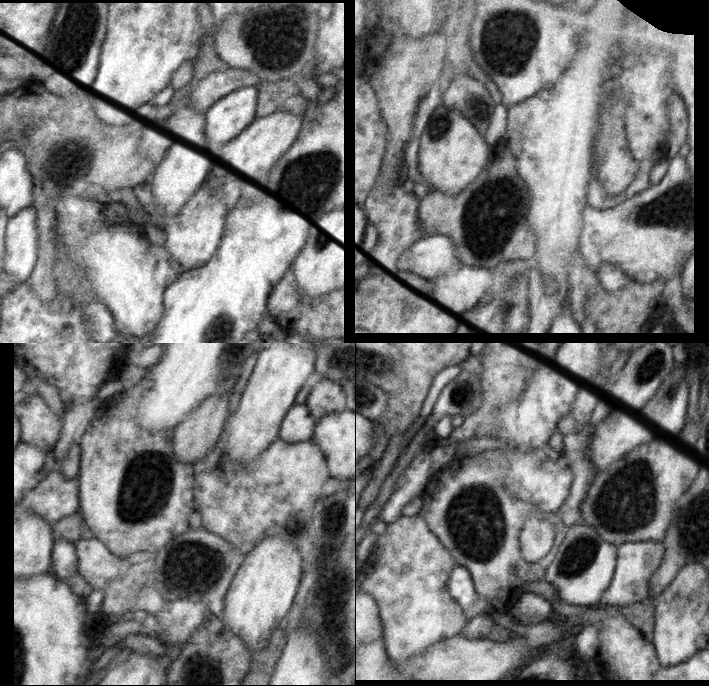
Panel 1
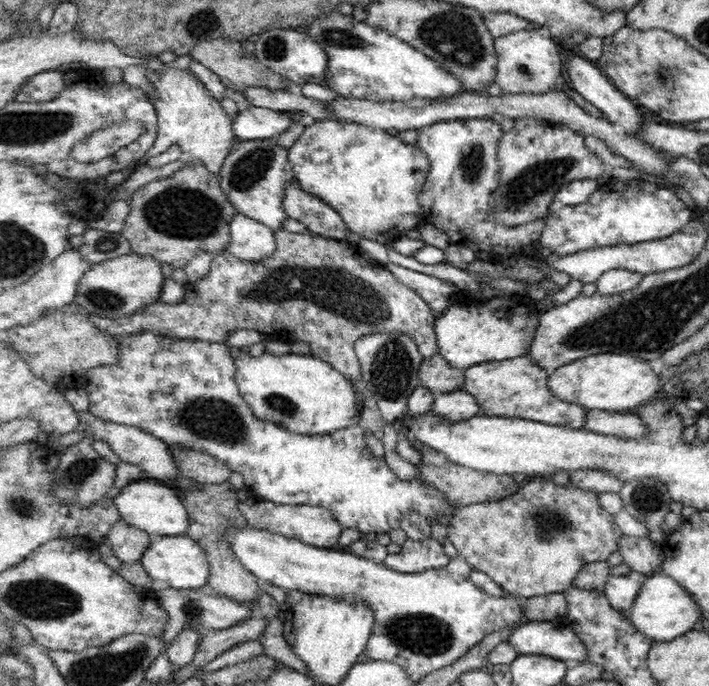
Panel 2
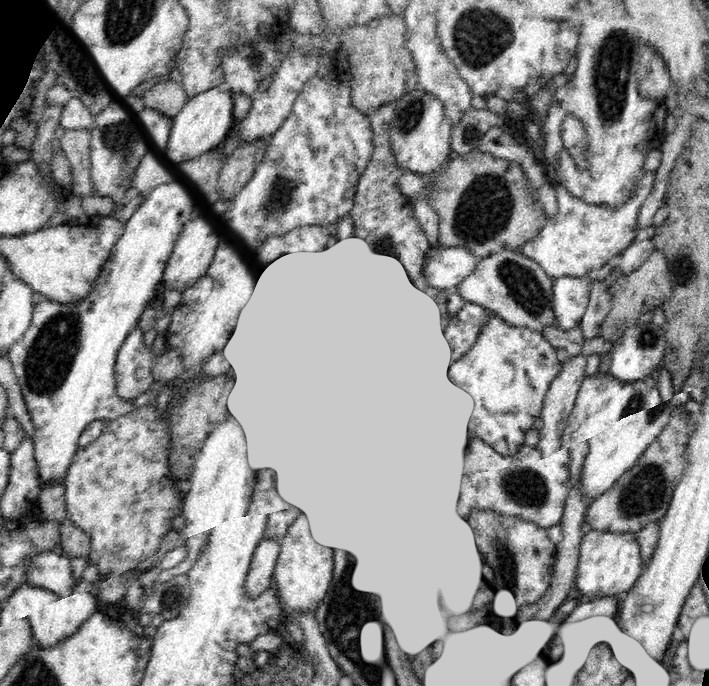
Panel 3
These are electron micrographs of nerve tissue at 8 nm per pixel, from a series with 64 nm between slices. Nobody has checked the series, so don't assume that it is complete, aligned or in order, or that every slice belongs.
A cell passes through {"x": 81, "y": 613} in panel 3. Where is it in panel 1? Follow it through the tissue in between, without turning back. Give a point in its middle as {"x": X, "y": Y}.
{"x": 25, "y": 545}

